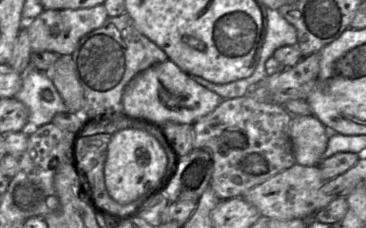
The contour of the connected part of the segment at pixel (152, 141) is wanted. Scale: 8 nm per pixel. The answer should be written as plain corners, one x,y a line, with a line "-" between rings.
122,124
112,132
104,167
107,191
113,200
121,205
130,204
142,198
153,188
167,167
167,154
163,146
145,129
130,128

